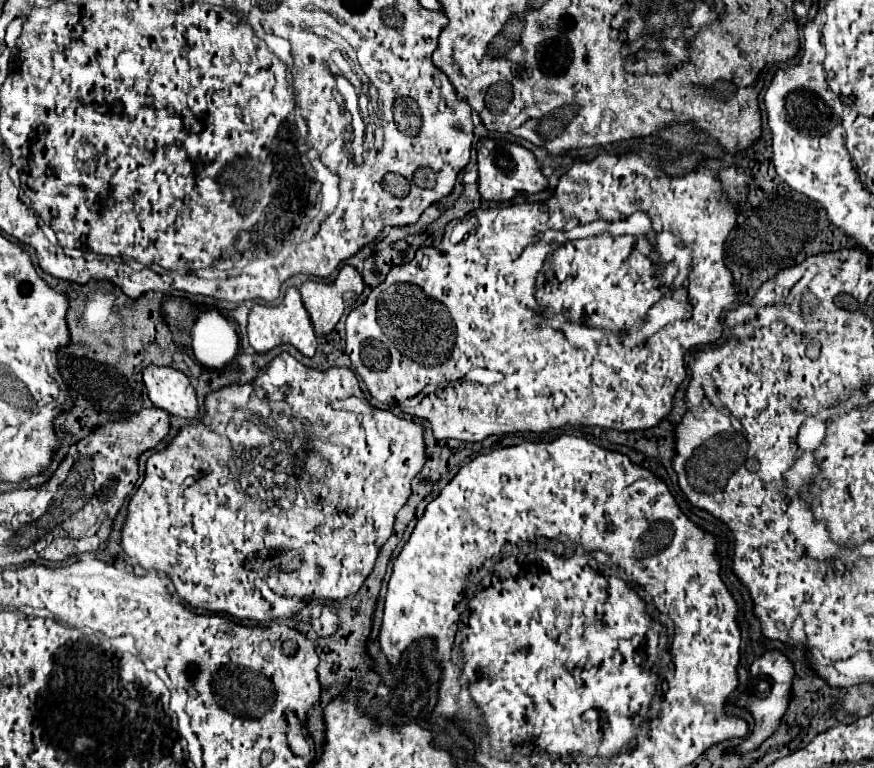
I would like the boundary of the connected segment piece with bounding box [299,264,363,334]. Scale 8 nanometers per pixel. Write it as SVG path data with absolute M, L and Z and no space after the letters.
M343 266L333 282L307 280L299 288L303 304L311 316L317 334L329 334L345 308L351 306L363 292L363 278L353 266Z

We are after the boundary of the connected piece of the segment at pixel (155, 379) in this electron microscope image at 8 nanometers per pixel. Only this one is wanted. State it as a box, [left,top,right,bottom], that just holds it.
[143,366,197,418]

